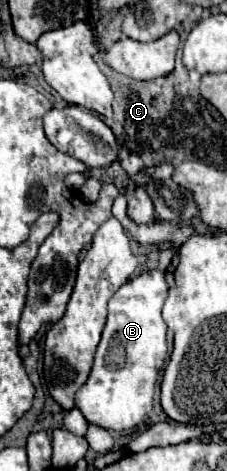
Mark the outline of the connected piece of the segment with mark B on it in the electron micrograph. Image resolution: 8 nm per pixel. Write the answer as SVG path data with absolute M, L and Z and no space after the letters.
M153 269L127 281L109 299L109 317L95 353L91 375L75 393L75 407L89 423L121 433L143 423L151 411L157 373L167 357L167 325L161 317L161 307L167 296L165 275Z

